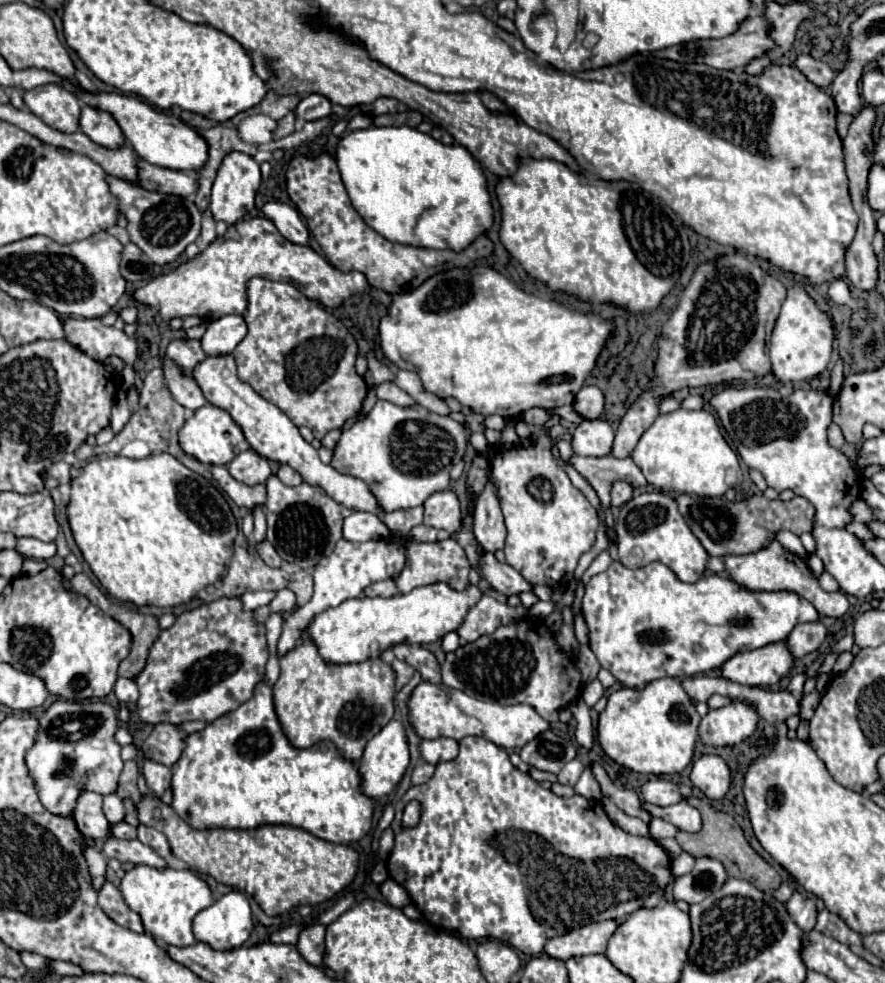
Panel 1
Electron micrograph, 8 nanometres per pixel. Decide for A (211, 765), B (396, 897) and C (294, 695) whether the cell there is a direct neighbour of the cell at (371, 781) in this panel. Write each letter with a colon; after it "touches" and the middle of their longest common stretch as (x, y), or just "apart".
A: touches (361, 785)
B: apart
C: touches (371, 738)

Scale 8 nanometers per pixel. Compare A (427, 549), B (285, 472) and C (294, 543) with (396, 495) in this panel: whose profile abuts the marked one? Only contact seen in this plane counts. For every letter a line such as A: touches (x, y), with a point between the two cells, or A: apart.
A: apart
B: apart
C: apart

